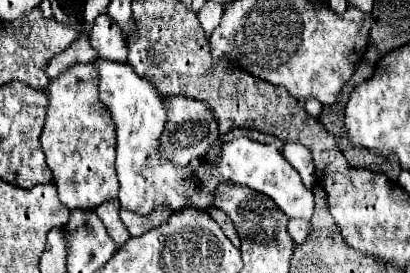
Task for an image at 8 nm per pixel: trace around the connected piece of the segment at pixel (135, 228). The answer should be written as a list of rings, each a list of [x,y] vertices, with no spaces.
[[[122,209],[120,219],[128,227],[130,235],[138,237],[138,235],[146,233],[148,229],[154,229],[154,227],[160,227],[162,223],[166,223],[166,219],[170,219],[170,215],[166,215],[166,211],[154,211],[154,215],[138,215],[138,213]]]

